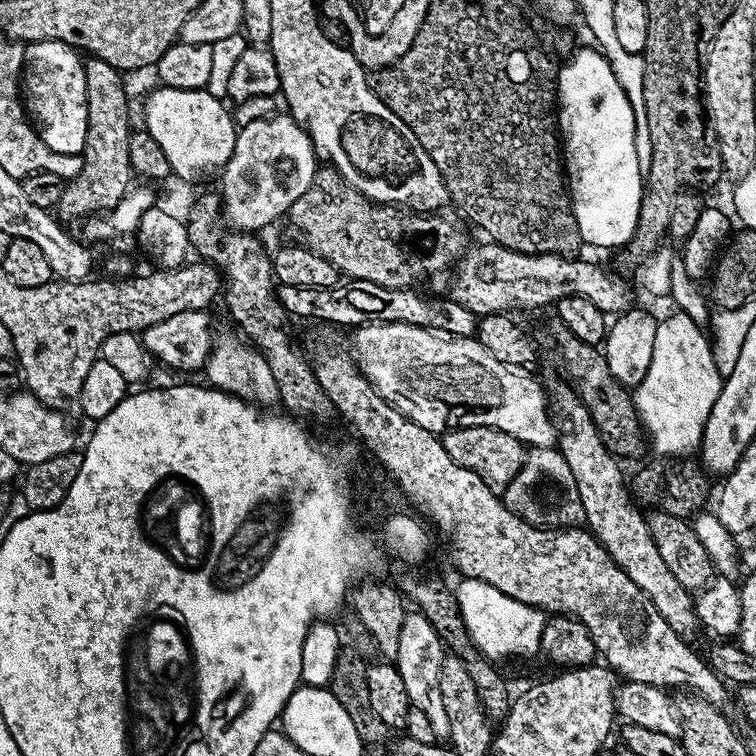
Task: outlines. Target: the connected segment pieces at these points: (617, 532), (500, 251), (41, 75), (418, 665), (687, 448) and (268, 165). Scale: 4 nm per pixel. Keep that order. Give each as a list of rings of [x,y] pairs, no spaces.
[[[578,398],[571,399],[564,404],[564,414],[569,420],[568,433],[565,436],[563,433],[558,449],[578,484],[586,516],[585,525],[607,550],[613,562],[630,578],[630,582],[634,582],[634,586],[638,586],[638,590],[642,590],[642,594],[654,602],[654,610],[666,618],[670,630],[679,636],[692,638],[698,629],[693,593],[687,592],[682,582],[670,574],[662,554],[658,554],[658,546],[654,546],[647,517],[633,501],[617,457],[602,443],[584,404]]]
[[[484,242],[481,248],[474,248],[465,251],[455,265],[456,277],[452,280],[450,296],[475,312],[477,317],[483,318],[495,312],[549,307],[564,297],[572,296],[589,298],[608,316],[620,315],[633,305],[627,284],[594,262],[560,255],[526,255],[510,251],[495,242]]]
[[[37,40],[29,43],[24,50],[22,103],[27,115],[35,121],[34,127],[39,132],[42,142],[46,142],[50,150],[58,154],[83,153],[86,142],[86,74],[84,60],[77,49],[61,40]]]
[[[418,610],[407,613],[402,622],[402,631],[398,637],[398,654],[394,665],[401,672],[406,694],[409,695],[411,707],[426,714],[430,722],[433,737],[447,738],[450,734],[450,722],[446,718],[446,705],[442,702],[442,690],[438,686],[438,677],[442,675],[442,662],[446,655],[446,645],[440,639],[434,626]]]
[[[679,310],[673,311],[673,316],[668,316],[665,320],[661,319],[656,325],[656,333],[654,334],[654,354],[650,358],[650,370],[646,370],[646,378],[642,378],[640,384],[635,385],[634,388],[634,403],[636,406],[636,413],[640,416],[640,423],[644,425],[644,431],[650,437],[650,448],[652,448],[657,457],[666,458],[664,456],[684,456],[680,458],[688,458],[688,455],[695,453],[700,447],[700,439],[704,433],[706,426],[706,418],[710,418],[710,410],[714,410],[714,402],[720,393],[720,385],[722,377],[715,362],[715,354],[713,352],[713,345],[710,343],[709,337],[704,337],[705,329],[701,325],[694,322],[694,318],[686,318],[686,314],[682,314]]]
[[[277,114],[267,120],[250,122],[250,126],[239,129],[233,153],[224,164],[218,191],[222,197],[222,215],[231,227],[242,231],[259,233],[259,228],[268,228],[276,219],[287,217],[290,206],[310,190],[316,180],[318,157],[308,132],[297,120],[287,114]]]

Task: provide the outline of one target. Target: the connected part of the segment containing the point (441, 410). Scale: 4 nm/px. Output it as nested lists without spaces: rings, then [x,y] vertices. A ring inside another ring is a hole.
[[[369,322],[361,324],[355,329],[356,332],[352,336],[351,355],[354,357],[356,367],[360,369],[360,373],[365,376],[373,386],[376,387],[378,393],[387,404],[392,404],[401,412],[408,420],[414,421],[418,426],[422,426],[428,432],[443,434],[454,430],[455,428],[469,428],[470,426],[486,426],[487,428],[497,428],[506,434],[510,434],[514,438],[518,438],[521,444],[525,446],[536,447],[553,447],[558,440],[558,432],[552,425],[552,420],[548,417],[548,400],[544,397],[544,390],[534,377],[528,376],[527,371],[517,370],[511,364],[503,364],[498,362],[498,358],[494,358],[494,354],[490,354],[490,350],[486,350],[486,346],[480,343],[479,339],[471,336],[452,336],[449,332],[439,332],[436,328],[419,328],[413,324],[385,324],[383,322]]]

